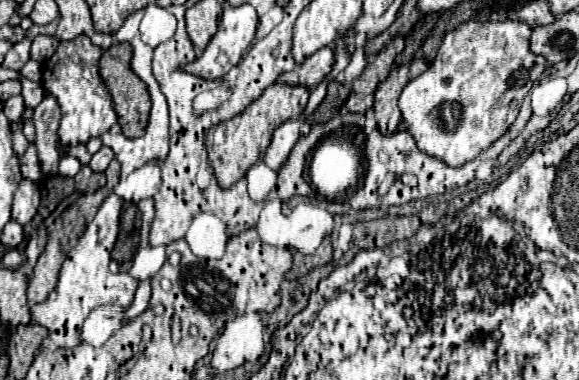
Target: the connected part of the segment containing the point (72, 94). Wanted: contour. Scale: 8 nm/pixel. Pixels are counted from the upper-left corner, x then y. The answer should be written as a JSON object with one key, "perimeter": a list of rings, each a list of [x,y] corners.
{"perimeter":[[[80,34],[74,40],[62,40],[56,56],[44,64],[46,72],[42,70],[42,88],[46,96],[54,96],[60,104],[62,118],[58,126],[58,140],[62,146],[76,146],[86,144],[90,138],[98,138],[108,132],[116,124],[116,112],[112,108],[112,98],[98,76],[98,58],[102,48],[94,46],[88,36]]]}

